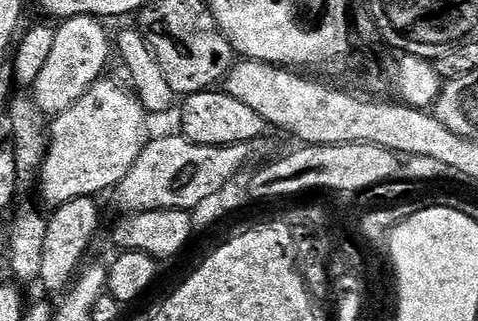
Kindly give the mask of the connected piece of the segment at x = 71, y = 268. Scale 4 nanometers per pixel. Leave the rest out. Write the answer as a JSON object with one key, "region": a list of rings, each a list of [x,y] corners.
{"region":[[[78,197],[54,206],[47,218],[45,248],[41,254],[41,271],[38,284],[51,293],[62,294],[71,288],[84,264],[83,256],[95,239],[99,229],[99,205],[95,197]]]}

